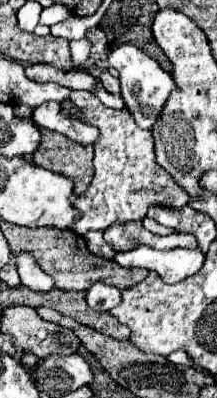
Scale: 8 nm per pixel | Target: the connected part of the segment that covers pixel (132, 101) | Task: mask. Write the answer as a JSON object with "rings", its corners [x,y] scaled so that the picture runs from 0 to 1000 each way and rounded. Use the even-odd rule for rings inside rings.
{"rings":[[[567,108],[539,123],[502,128],[502,143],[484,153],[447,153],[447,168],[530,168],[548,178],[548,204],[558,204],[558,239],[567,254],[631,304],[650,324],[696,324],[705,309],[724,304],[733,284],[751,279],[760,249],[788,239],[806,224],[797,193],[733,168],[724,153],[705,153],[687,138],[668,138],[650,123],[631,123],[604,108]]]}

